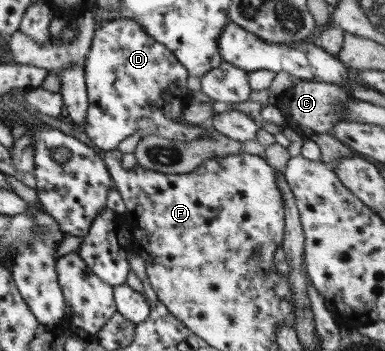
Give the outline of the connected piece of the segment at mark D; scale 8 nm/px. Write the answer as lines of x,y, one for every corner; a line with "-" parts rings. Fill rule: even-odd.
118,18
98,27
84,69
89,107
86,121
81,125
81,129
86,132
100,152
117,149
120,141
136,132
146,136
168,137
176,141
192,140
198,136
202,138
206,134
206,127
186,125
180,121
190,97
190,91
186,87
189,76
187,70
164,45
149,37
138,22
130,18

